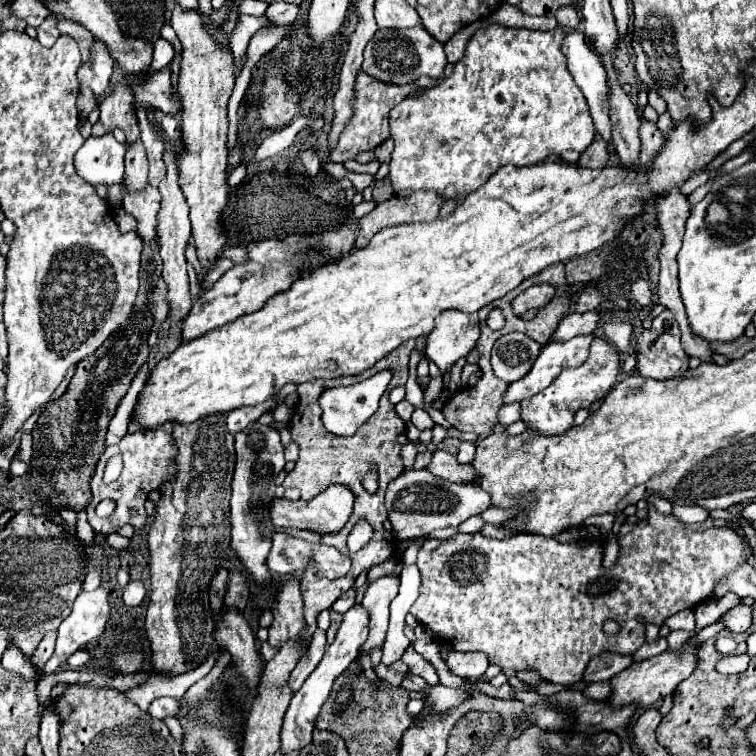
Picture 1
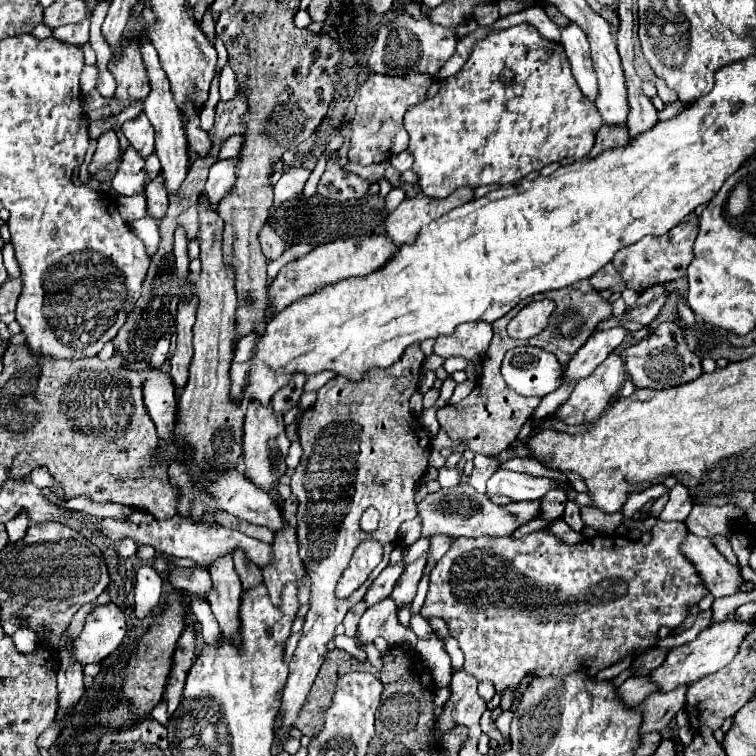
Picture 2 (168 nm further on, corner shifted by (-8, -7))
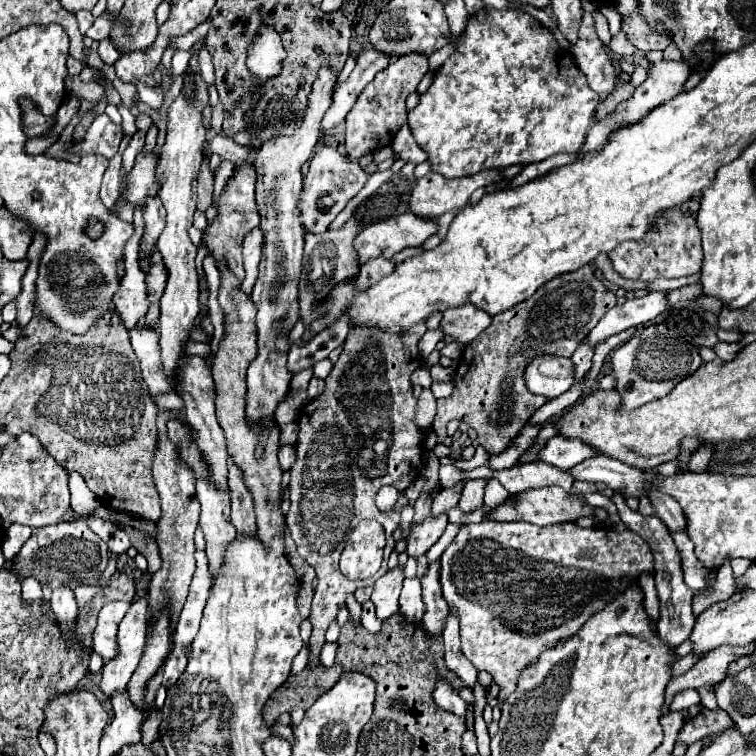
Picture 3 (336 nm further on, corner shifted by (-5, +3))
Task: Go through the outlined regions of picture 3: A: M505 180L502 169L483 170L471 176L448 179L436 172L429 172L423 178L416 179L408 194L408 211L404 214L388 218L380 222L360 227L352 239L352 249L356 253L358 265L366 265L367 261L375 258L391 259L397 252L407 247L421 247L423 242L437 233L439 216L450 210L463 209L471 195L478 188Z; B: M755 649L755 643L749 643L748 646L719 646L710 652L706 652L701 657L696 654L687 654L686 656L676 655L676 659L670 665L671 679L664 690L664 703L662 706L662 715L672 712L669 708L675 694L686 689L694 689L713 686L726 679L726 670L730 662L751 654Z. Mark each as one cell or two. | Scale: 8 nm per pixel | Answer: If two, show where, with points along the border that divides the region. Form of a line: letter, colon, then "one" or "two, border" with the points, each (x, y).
A: two, border (407, 211), (424, 220), (435, 221)
B: two, border (700, 657), (684, 672), (672, 677)

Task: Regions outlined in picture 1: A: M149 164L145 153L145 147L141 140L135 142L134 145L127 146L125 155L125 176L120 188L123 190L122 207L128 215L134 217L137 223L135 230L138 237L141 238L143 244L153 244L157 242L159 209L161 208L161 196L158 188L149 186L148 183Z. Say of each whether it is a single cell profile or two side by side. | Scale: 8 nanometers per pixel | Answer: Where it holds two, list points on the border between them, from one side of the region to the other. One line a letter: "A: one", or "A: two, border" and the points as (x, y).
A: two, border (123, 181), (130, 190), (142, 190), (149, 186)

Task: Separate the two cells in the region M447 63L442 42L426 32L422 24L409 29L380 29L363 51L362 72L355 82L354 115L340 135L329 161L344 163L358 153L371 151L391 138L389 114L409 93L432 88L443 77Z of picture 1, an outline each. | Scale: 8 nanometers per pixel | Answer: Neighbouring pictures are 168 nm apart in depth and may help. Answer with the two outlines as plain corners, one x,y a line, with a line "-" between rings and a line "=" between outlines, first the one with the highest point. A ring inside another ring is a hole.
422,24
409,29
380,29
363,51
362,72
392,85
413,85
420,77
441,78
447,63
442,42
426,32
=
360,72
355,82
355,103
354,115
350,118
350,123
340,135
336,148
329,155
329,161
334,163
344,163
348,159
354,159
358,153
371,151
381,145
385,140
391,138
389,129
389,114
391,109
398,105
409,93
424,88
432,88
439,83
439,78
420,77
413,85
392,85
382,83
367,73

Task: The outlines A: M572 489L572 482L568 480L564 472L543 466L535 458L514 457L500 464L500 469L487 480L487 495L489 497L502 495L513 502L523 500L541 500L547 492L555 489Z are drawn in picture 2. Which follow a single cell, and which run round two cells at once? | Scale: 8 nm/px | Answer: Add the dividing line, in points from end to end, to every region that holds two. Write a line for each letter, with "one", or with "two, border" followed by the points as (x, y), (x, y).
A: two, border (500, 469), (553, 477), (559, 481), (567, 479)

